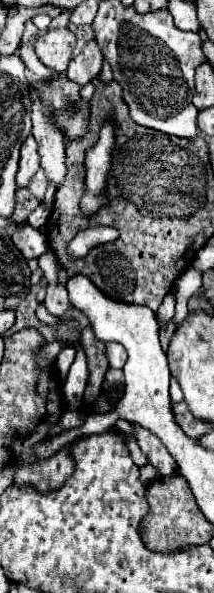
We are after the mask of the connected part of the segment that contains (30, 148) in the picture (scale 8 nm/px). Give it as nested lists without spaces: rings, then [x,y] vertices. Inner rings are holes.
[[[32,135],[22,143],[20,149],[20,169],[18,169],[18,187],[28,187],[36,171],[40,169],[40,155],[36,151],[36,141]]]

